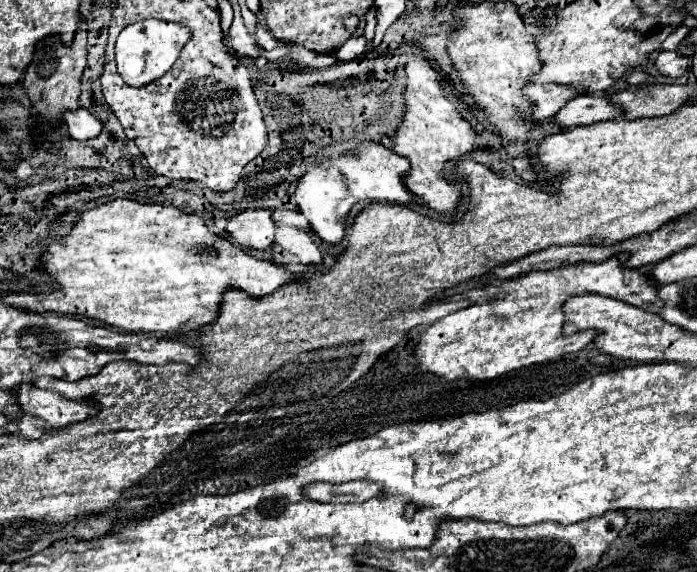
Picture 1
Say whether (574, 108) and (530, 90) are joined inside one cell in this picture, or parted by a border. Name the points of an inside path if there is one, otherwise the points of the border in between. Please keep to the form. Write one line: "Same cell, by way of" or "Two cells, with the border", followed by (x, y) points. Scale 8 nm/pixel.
Two cells, with the border (551, 120), (555, 112), (564, 105), (566, 100), (578, 97), (581, 93)

